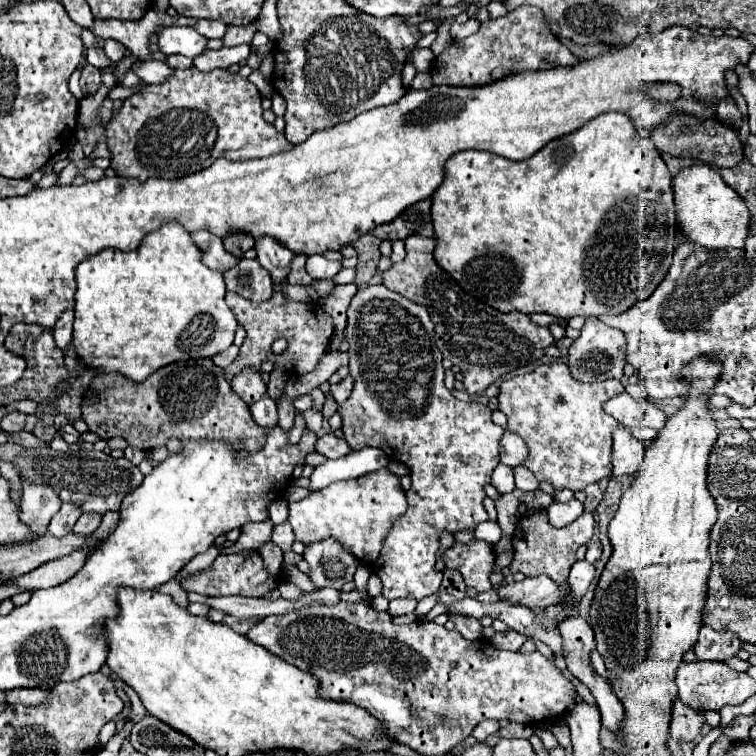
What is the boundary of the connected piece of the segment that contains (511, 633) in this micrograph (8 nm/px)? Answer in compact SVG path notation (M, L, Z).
M508 629L506 633L496 633L490 641L496 649L508 649L508 651L518 651L522 647L522 643L526 641L528 637L514 631L514 629Z

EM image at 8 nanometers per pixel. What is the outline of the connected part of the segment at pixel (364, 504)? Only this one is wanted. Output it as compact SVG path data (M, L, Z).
M382 469L358 479L336 481L320 491L312 491L302 501L288 503L288 521L292 523L296 539L304 545L326 537L336 537L362 563L374 563L390 527L404 515L406 509L408 501L400 485L400 477L388 469Z

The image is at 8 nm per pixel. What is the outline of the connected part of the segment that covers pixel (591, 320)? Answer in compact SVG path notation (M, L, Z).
M588 317L586 325L580 331L580 337L568 349L566 365L570 369L570 375L582 383L620 379L622 369L626 365L626 353L622 349L626 349L626 339L624 339L624 335L620 335L618 329L598 323L596 317Z

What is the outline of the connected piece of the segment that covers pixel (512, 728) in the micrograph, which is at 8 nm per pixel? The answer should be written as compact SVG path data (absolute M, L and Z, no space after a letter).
M510 723L508 727L498 731L500 737L520 737L520 739L528 739L534 731L530 725L522 725L522 723Z

